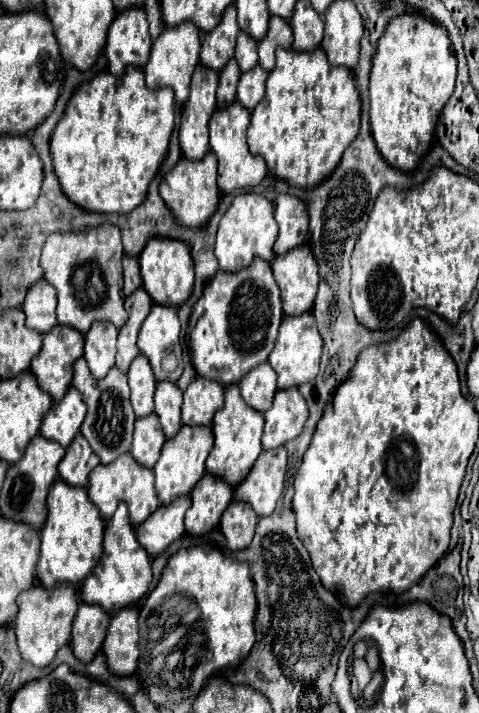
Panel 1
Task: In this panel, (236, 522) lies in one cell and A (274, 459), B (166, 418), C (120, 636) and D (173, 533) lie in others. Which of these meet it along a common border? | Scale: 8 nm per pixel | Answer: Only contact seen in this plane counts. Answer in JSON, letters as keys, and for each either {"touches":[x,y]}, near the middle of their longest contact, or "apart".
{"A":{"touches":[249,504]},"B":"apart","C":"apart","D":"apart"}

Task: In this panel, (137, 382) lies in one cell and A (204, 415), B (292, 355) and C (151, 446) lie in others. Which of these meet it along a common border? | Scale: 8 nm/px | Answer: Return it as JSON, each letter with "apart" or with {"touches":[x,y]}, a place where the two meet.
{"A":"apart","B":"apart","C":{"touches":[145,416]}}

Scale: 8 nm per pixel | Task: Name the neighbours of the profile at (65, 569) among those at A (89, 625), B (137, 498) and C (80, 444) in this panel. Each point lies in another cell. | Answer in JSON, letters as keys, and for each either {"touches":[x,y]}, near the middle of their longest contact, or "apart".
{"A":"apart","B":{"touches":[94,504]},"C":{"touches":[71,484]}}

